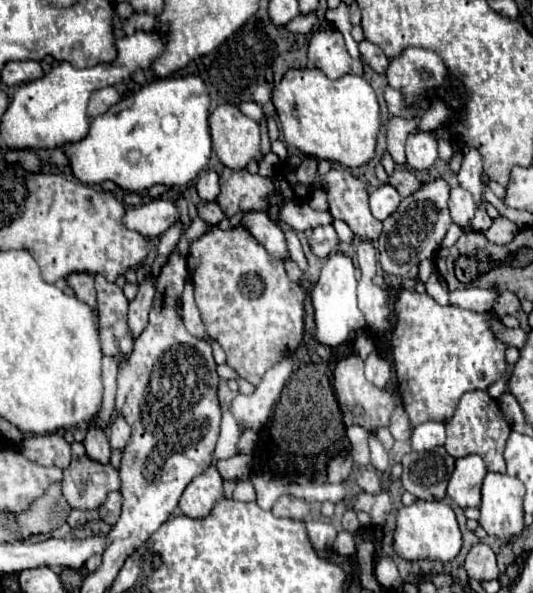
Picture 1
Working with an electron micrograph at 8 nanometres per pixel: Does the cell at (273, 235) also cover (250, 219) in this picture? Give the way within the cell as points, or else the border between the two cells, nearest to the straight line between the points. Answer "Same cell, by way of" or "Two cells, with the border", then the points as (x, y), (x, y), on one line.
Same cell, by way of (261, 227)

